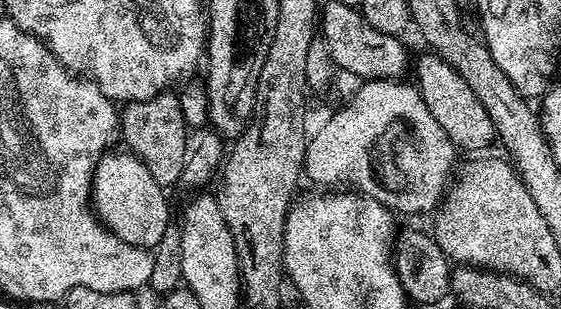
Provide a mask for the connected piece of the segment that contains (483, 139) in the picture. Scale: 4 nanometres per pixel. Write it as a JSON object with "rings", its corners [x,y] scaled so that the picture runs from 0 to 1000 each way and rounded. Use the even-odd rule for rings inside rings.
{"rings":[[[758,165],[745,184],[745,201],[736,201],[734,236],[742,252],[745,291],[752,298],[756,333],[763,333],[763,359],[770,359],[770,385],[791,411],[791,437],[806,450],[809,469],[818,482],[866,482],[873,466],[882,466],[884,434],[881,401],[863,359],[863,333],[848,320],[841,282],[827,269],[827,252],[820,246],[820,230],[806,217],[772,165]]]}

